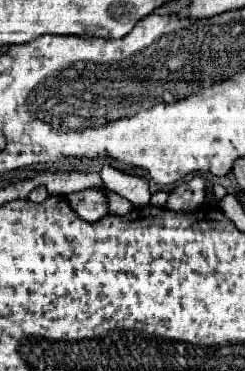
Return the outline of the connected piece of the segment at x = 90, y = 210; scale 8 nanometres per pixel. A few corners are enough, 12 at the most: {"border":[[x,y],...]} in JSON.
{"border":[[87,188],[67,198],[89,222],[109,214],[103,188]]}

